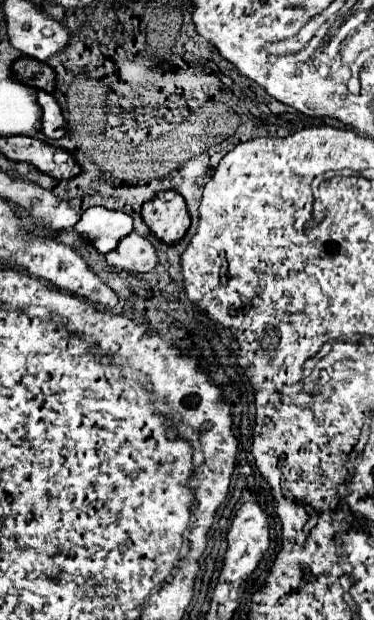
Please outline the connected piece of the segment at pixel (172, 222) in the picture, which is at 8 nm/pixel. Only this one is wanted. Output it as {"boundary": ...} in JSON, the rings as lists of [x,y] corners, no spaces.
{"boundary":[[[176,191],[158,193],[154,199],[146,201],[142,207],[142,219],[152,235],[166,245],[178,243],[190,227],[184,197]]]}

